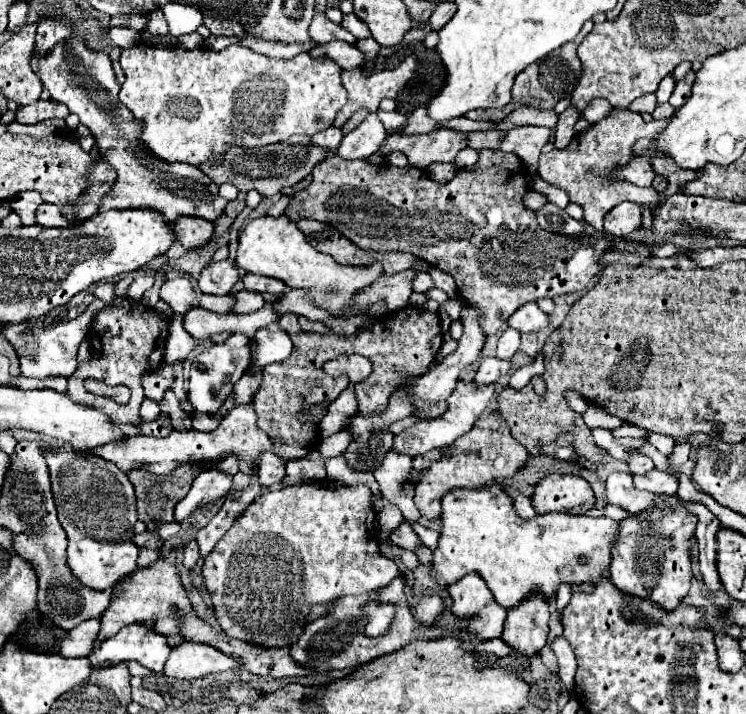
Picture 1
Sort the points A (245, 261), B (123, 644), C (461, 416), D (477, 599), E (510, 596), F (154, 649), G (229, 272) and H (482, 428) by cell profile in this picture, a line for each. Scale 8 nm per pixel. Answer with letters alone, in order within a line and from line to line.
A
B F
C
D
E
G
H

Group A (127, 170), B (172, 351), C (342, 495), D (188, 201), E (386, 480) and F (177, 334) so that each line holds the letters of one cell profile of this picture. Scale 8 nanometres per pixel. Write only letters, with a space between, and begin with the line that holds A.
A D
B F
C
E

